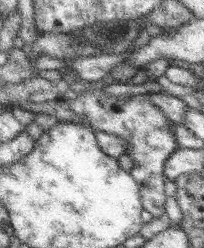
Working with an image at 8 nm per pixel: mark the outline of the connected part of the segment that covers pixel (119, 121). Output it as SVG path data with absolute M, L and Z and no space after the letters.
M105 74L105 76L98 81L89 82L85 87L85 90L83 90L82 93L77 94L76 98L60 101L60 104L64 104L67 109L75 114L77 120L74 120L73 122L83 124L92 131L99 130L109 135L119 137L121 141L125 142L125 147L127 147L125 148L125 155L129 156L133 163L129 174L139 187L138 190L139 197L141 198L141 207L152 217L163 216L163 203L166 198L164 194L165 178L163 178L163 165L165 165L165 161L167 161L167 159L171 157L171 154L177 149L175 138L173 138L173 132L171 132L171 128L169 128L170 121L165 118L165 115L159 110L159 108L147 101L145 93L128 97L126 96L124 100L115 101L113 96L109 96L109 94L102 92L102 88L111 82L114 82L113 79L109 74Z

